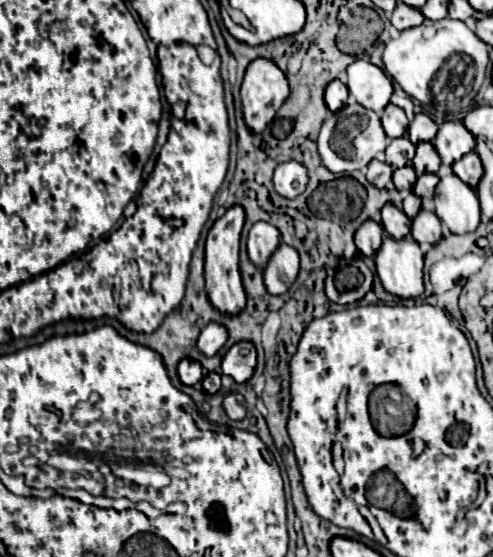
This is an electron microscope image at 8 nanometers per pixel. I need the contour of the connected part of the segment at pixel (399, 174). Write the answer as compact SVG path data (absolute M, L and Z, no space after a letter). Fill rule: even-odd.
M410 165L394 171L394 185L396 185L398 191L404 191L404 189L412 191L414 183L416 183L416 173L414 173L414 169Z

